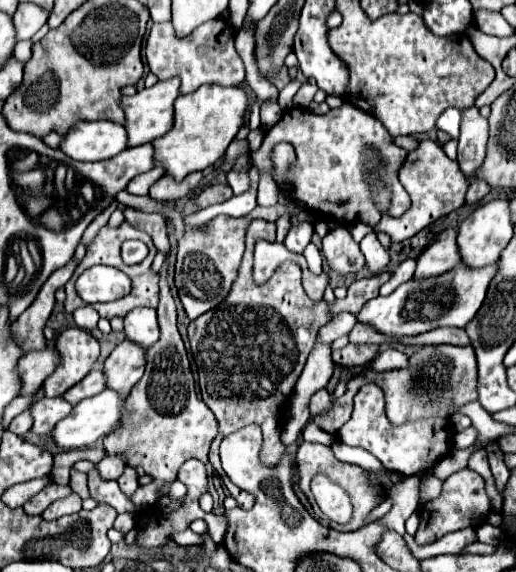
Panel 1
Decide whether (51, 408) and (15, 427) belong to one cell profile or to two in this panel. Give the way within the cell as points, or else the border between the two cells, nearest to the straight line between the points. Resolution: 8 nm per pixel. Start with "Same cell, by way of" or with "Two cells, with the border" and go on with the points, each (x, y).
Two cells, with the border (29, 435), (31, 427), (34, 423), (34, 419), (32, 418), (31, 413), (31, 407)

